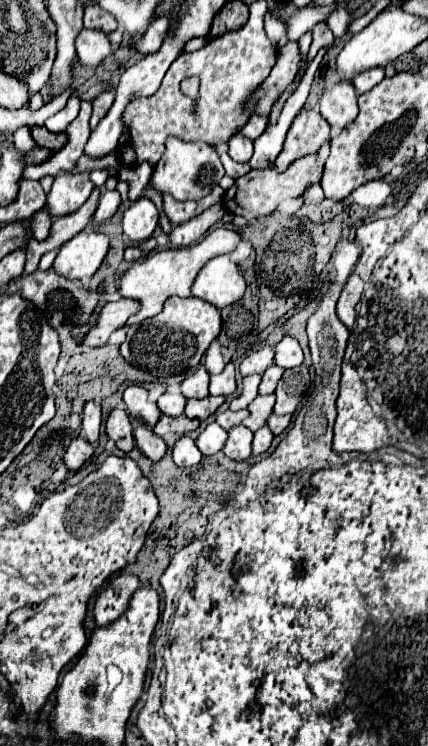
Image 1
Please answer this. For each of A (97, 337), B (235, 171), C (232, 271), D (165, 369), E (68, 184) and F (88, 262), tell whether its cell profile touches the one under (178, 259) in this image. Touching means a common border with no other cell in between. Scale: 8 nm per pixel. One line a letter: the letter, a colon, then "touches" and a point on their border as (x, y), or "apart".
A: touches (136, 310)
B: apart
C: touches (203, 267)
D: touches (160, 310)
E: apart
F: apart

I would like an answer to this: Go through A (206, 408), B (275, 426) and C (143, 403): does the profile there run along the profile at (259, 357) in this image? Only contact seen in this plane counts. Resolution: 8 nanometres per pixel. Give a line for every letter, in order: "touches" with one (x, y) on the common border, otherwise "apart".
A: apart
B: apart
C: apart

